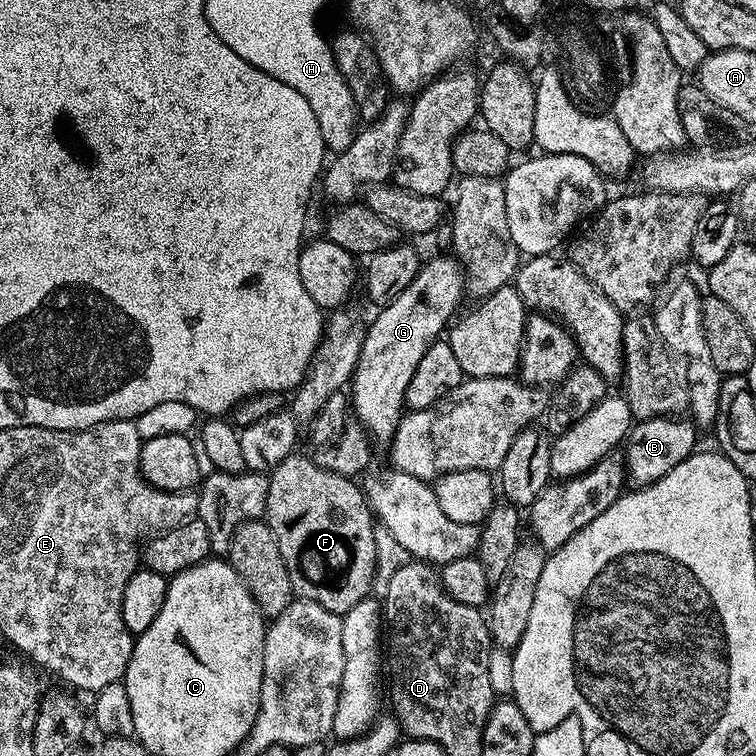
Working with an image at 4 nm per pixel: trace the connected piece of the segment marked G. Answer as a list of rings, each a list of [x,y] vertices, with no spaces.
[[[448,256],[425,259],[414,282],[410,282],[410,286],[406,286],[394,302],[379,309],[372,324],[370,320],[367,325],[362,354],[350,381],[350,408],[355,419],[356,416],[360,419],[357,420],[359,427],[377,445],[391,445],[396,427],[400,425],[400,417],[406,412],[406,386],[410,386],[410,378],[414,378],[414,370],[418,362],[422,362],[422,354],[426,354],[434,341],[441,339],[442,333],[457,315],[456,307],[460,299],[465,299],[464,269],[459,259]]]

